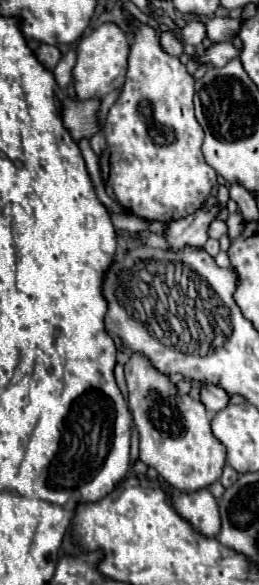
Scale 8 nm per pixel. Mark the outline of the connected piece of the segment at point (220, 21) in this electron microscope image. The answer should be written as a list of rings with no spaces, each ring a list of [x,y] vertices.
[[[203,18],[207,24],[207,38],[213,42],[227,42],[233,32],[241,28],[243,20],[235,18]]]

